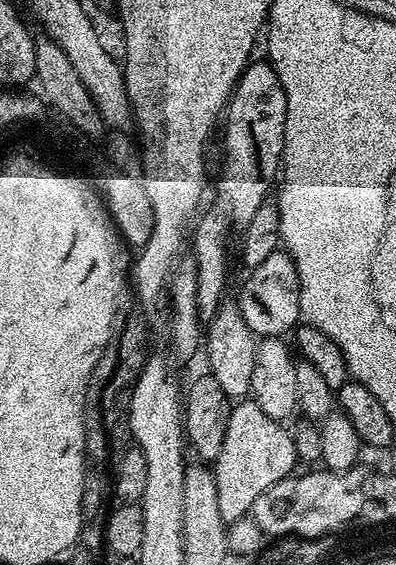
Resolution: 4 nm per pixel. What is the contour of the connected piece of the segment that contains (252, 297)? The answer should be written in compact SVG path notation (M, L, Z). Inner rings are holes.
M276 249L272 255L267 257L262 264L247 271L248 279L244 282L244 287L240 290L238 305L246 324L250 324L253 334L263 338L279 338L289 332L295 331L301 321L300 313L300 280L298 278L298 268L294 264L292 255L283 249Z

